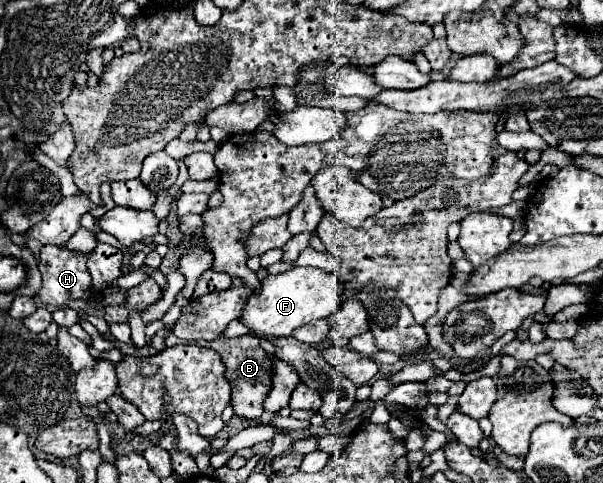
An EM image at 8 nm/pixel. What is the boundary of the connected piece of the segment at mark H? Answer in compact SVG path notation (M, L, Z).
M43 246L39 270L43 274L43 288L39 292L39 302L43 306L65 308L69 300L81 300L91 290L91 274L87 268L87 260L91 254L73 254L67 246Z

